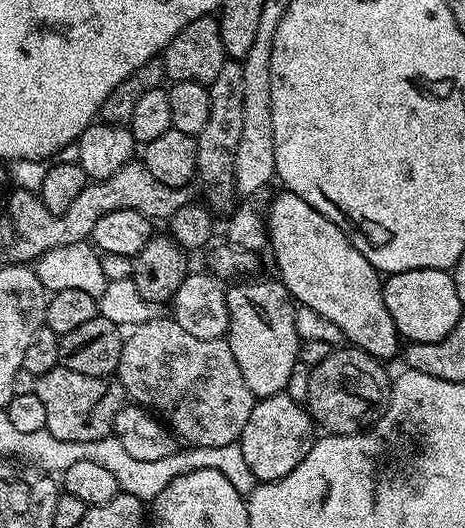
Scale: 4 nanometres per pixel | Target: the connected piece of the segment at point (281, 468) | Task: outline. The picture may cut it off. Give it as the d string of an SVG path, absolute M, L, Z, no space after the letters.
M283 392L255 401L252 416L248 416L248 424L244 424L244 432L238 437L236 450L242 453L242 462L251 479L275 482L288 476L288 472L308 456L316 441L314 430L316 423L309 409Z

